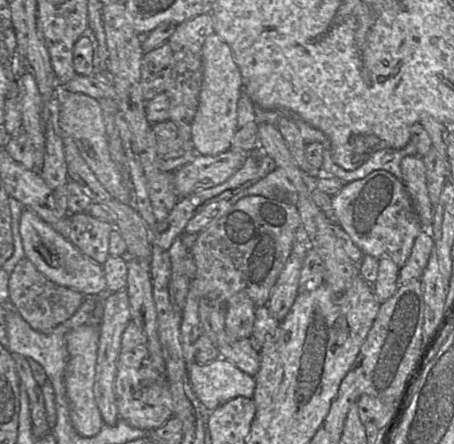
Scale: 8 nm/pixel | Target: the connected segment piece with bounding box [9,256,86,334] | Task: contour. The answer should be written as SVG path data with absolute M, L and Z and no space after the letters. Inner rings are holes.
M26 256L17 263L10 274L9 303L33 329L41 333L50 333L59 324L70 319L85 298L86 296L79 291L48 279Z

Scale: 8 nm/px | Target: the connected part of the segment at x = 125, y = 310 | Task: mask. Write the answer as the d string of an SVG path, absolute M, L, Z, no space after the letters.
M127 289L108 293L108 297L103 303L103 315L100 322L94 396L104 423L110 426L115 425L120 419L115 395L115 380L123 333L131 320L131 308Z

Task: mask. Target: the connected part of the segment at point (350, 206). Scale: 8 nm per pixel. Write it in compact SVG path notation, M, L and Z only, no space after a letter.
M385 170L373 171L363 179L345 183L342 190L337 195L332 196L331 205L338 224L365 255L371 255L378 260L384 257L390 258L400 268L404 266L422 227L405 185L400 179Z

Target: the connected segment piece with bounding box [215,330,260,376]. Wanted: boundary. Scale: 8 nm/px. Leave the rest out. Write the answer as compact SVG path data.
M224 330L216 341L220 357L233 363L243 372L255 376L260 367L259 347L252 339L231 338Z

